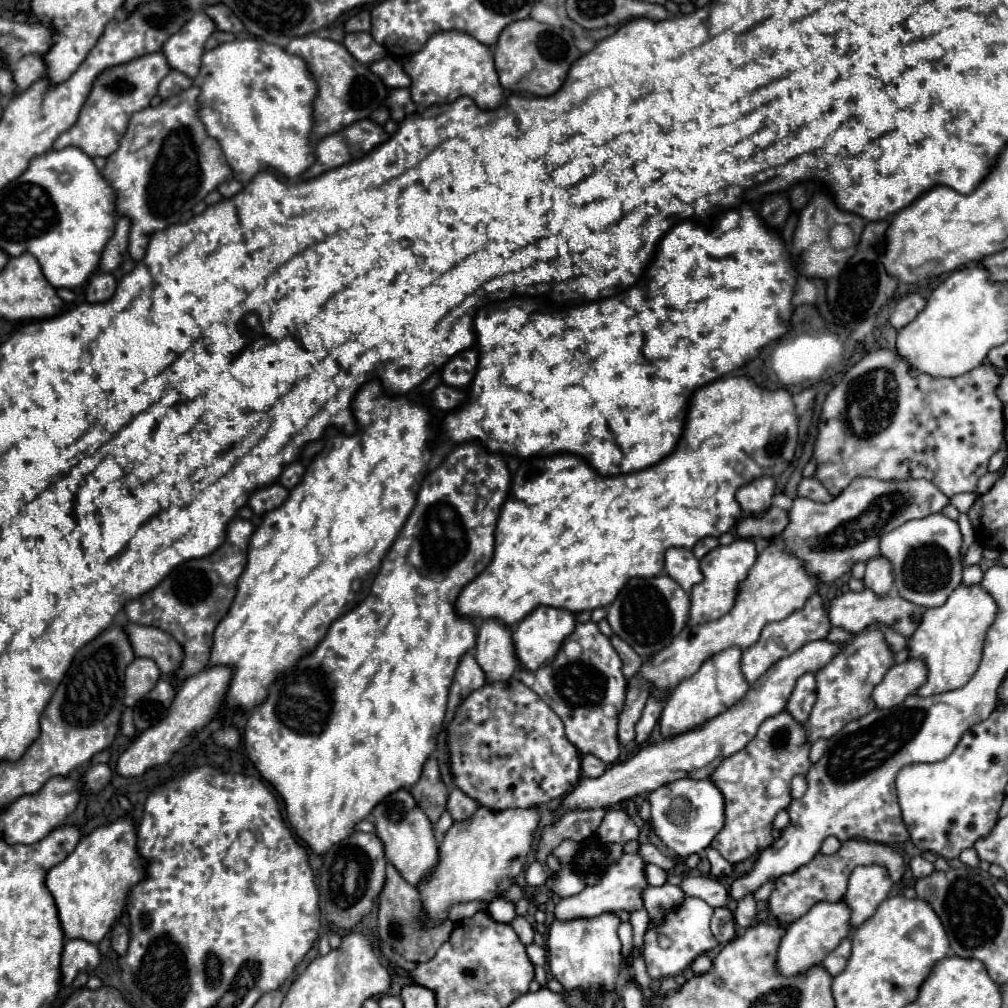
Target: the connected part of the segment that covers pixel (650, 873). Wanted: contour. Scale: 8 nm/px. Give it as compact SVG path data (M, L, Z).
M647 865L647 881L649 881L649 885L659 887L659 885L667 883L667 873L657 865Z

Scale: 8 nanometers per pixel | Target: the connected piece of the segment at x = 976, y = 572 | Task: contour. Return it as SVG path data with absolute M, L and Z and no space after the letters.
M969 565L963 569L963 585L977 585L983 579L983 571L979 565Z

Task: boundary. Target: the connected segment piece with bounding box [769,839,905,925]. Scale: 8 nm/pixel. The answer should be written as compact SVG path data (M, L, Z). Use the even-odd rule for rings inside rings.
M849 839L845 843L841 843L841 849L833 855L815 855L815 859L807 865L803 865L801 869L797 869L795 873L783 875L777 879L775 889L769 897L769 909L771 913L783 923L789 925L793 921L797 921L799 917L803 917L815 903L819 901L839 901L845 891L847 891L847 879L851 875L851 871L863 863L879 863L885 865L889 869L889 875L895 883L901 881L905 865L903 859L897 851L893 851L891 847L883 845L883 843L873 843L873 841L865 841L865 839Z

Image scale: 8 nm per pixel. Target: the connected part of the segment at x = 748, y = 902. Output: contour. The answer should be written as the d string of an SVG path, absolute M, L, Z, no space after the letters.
M747 893L743 899L737 901L737 909L735 909L735 921L739 927L751 927L753 919L757 915L757 901L753 899L753 893Z

